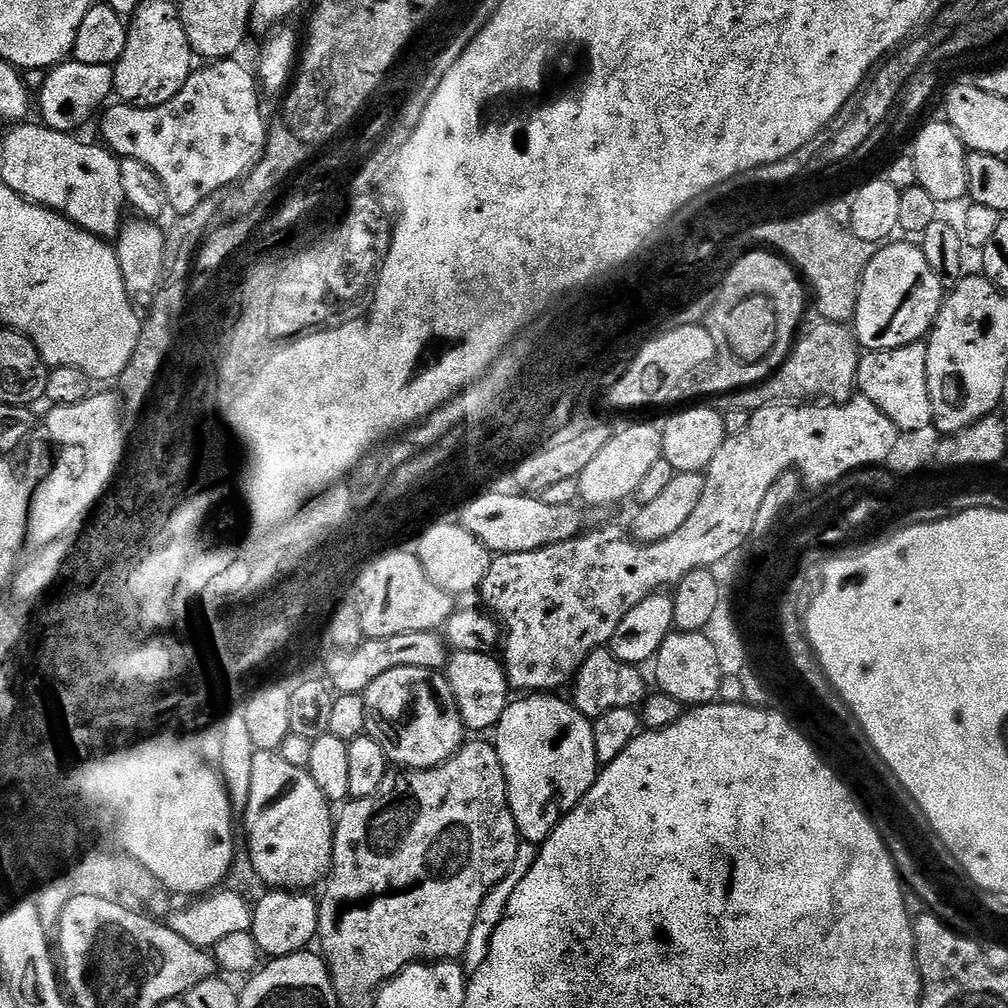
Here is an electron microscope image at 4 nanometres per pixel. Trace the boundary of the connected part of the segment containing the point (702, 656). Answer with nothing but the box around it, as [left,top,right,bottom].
[654,630,724,706]

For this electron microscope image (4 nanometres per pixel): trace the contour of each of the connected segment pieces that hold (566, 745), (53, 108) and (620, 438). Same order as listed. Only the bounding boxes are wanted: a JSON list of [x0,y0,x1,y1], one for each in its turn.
[[494,694,598,846],[40,58,114,134],[578,424,664,508]]

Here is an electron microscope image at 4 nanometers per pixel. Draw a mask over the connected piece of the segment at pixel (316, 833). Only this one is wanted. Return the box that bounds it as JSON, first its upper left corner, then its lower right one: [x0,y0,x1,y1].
[242,750,334,890]

